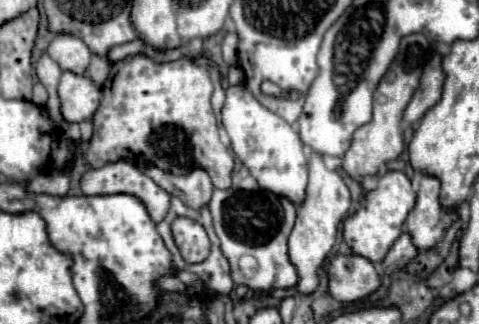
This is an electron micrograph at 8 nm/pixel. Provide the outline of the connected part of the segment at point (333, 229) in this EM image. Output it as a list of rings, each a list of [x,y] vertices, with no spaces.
[[[312,152],[310,160],[308,160],[306,198],[298,208],[296,224],[288,238],[290,260],[292,260],[292,264],[296,264],[296,268],[300,272],[300,282],[296,286],[300,292],[308,294],[308,292],[314,292],[314,288],[318,286],[316,274],[324,266],[328,252],[332,250],[332,246],[336,242],[340,222],[348,216],[348,210],[350,210],[350,192],[346,188],[344,180],[340,178],[340,174],[336,170],[328,170],[324,166],[322,156],[318,152]]]

